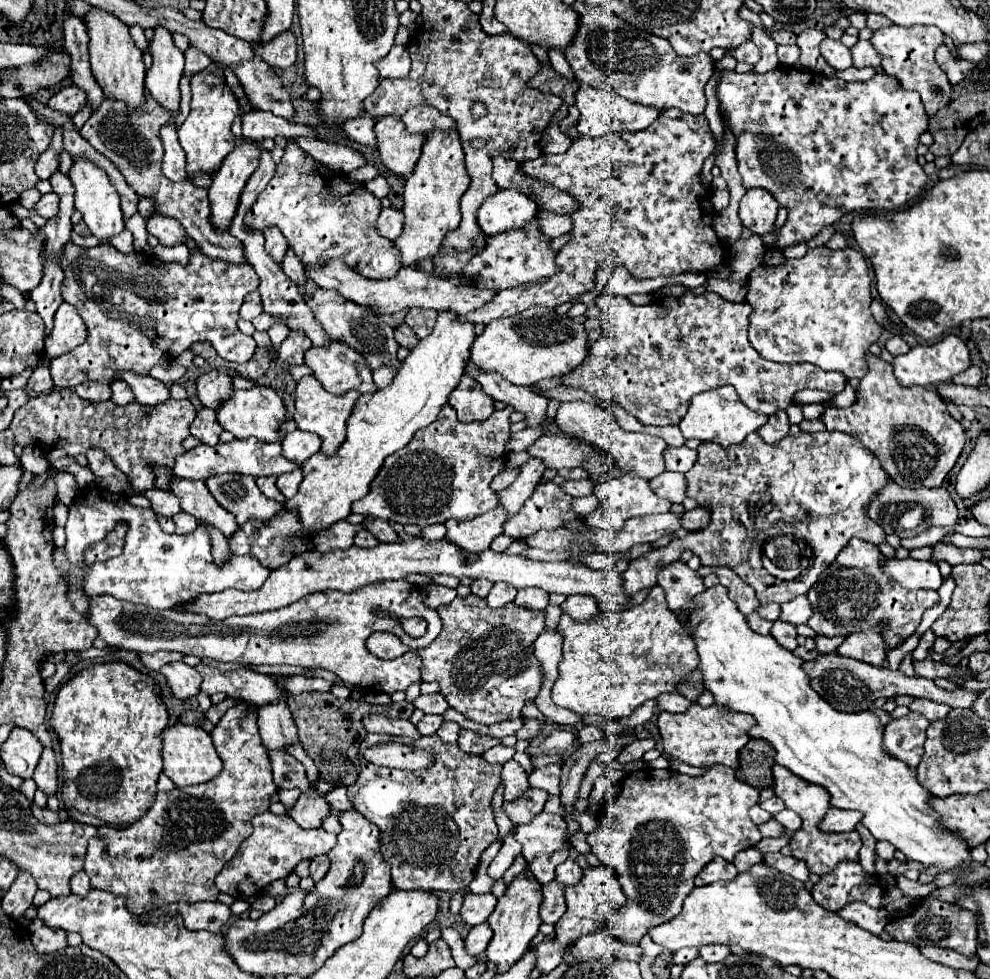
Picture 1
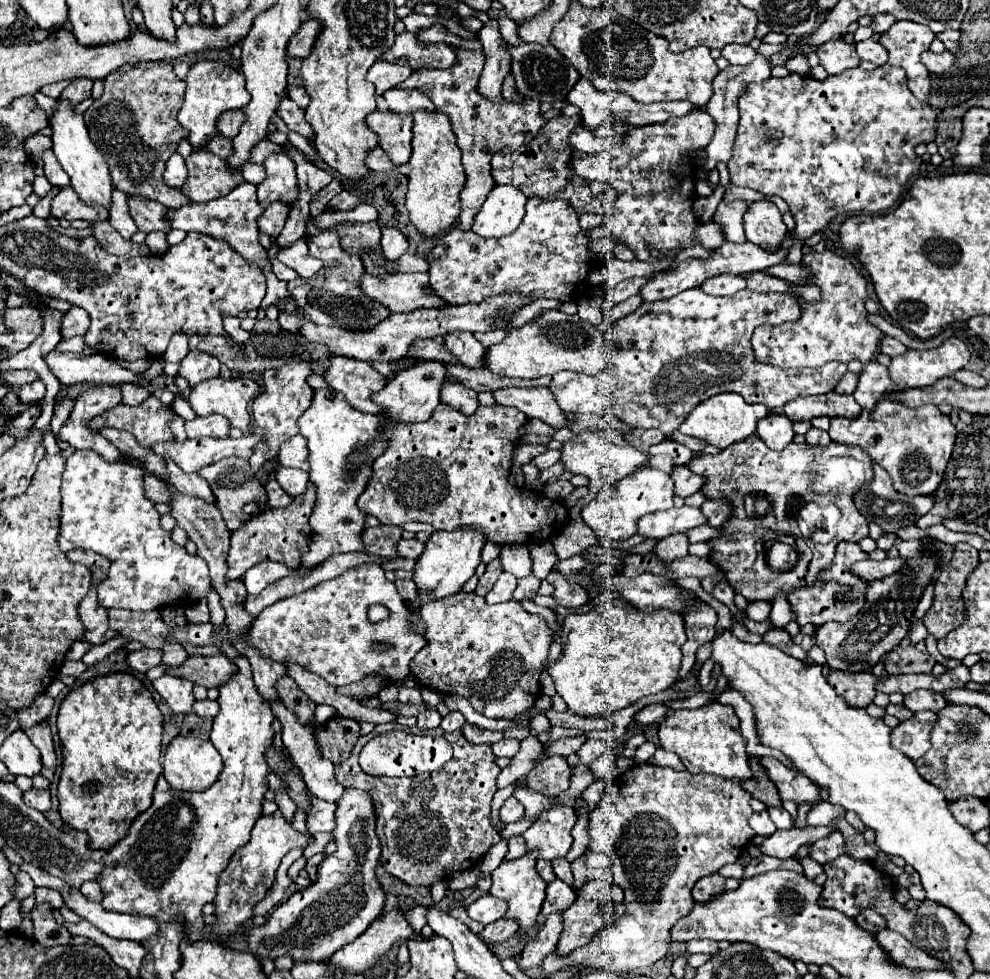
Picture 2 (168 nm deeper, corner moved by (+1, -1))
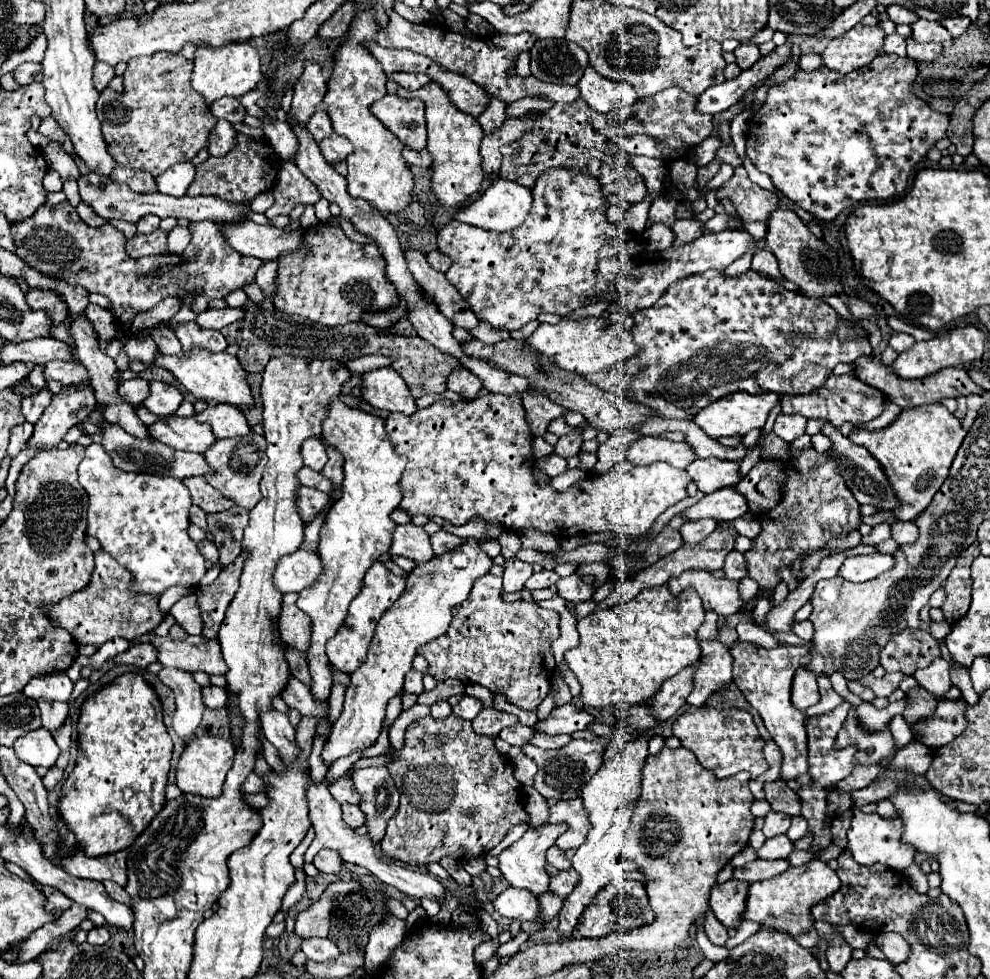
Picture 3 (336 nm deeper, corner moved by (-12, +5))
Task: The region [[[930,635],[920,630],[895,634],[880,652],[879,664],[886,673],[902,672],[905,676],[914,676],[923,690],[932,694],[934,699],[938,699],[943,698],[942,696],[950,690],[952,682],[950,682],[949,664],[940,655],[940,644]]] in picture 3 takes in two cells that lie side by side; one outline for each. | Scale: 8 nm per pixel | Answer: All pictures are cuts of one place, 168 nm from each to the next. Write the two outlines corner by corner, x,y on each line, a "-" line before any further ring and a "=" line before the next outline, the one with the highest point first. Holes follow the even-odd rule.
924,631
895,634
880,652
879,664
885,672
902,672
913,676
917,670
941,658
940,644
=
942,658
933,660
927,668
917,670
913,674
917,684
932,694
934,699
943,698
944,694
950,690
949,664

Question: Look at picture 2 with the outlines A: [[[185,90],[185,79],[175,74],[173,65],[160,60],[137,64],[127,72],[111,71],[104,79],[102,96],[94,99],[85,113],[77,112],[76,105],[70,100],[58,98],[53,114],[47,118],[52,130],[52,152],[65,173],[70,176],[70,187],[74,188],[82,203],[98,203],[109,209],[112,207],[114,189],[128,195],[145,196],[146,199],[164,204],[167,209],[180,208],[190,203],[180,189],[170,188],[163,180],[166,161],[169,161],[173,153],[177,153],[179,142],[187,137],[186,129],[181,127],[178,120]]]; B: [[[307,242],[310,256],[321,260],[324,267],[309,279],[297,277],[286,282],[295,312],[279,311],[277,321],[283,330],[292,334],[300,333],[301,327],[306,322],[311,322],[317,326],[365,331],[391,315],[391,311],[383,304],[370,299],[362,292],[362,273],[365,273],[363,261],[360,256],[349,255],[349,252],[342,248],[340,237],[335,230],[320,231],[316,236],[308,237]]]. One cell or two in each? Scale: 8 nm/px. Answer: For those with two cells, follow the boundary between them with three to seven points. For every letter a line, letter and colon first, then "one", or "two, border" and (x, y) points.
A: two, border (84, 113), (83, 119), (88, 136), (104, 157), (114, 188)
B: one

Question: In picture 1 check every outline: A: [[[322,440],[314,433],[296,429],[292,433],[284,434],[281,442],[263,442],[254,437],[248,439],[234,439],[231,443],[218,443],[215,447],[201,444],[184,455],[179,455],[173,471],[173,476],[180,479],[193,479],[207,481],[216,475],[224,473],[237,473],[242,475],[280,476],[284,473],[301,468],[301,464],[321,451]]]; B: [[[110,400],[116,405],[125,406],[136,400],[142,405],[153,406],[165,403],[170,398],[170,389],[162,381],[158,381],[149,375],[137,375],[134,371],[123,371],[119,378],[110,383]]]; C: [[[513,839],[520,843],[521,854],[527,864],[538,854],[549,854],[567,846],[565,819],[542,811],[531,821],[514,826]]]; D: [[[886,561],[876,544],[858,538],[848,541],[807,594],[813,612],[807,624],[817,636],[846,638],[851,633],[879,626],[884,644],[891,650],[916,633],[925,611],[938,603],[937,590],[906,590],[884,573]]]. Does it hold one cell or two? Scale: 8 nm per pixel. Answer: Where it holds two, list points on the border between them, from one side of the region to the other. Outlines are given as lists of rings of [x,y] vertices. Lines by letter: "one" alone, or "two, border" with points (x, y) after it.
A: two, border (281, 442), (281, 452), (291, 461), (300, 464)
B: two, border (118, 379), (130, 388), (135, 399)
C: one
D: one

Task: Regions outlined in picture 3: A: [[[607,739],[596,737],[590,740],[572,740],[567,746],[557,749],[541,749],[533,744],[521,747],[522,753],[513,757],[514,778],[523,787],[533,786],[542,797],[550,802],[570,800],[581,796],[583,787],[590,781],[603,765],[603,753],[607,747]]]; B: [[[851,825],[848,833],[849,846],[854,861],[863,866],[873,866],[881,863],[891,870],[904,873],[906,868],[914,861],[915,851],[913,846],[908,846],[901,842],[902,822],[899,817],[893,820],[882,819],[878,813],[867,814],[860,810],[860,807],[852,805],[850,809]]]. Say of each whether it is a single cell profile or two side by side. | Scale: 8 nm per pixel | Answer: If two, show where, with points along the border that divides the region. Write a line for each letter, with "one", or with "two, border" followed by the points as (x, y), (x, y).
A: two, border (523, 754), (525, 753), (536, 765), (533, 785)
B: one

